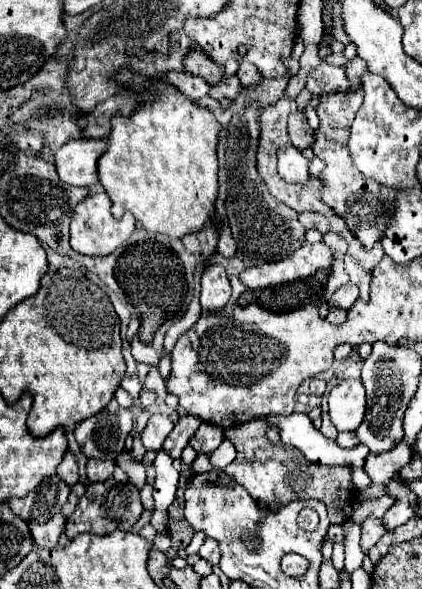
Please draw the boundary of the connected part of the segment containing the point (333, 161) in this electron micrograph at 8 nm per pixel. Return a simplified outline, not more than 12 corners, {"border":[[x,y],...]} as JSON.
{"border":[[321,95],[313,153],[321,201],[369,251],[393,215],[395,189],[363,177],[347,151],[363,103]]}

